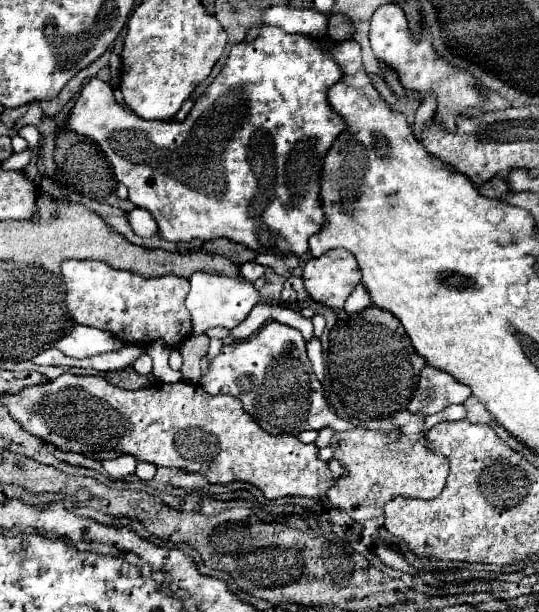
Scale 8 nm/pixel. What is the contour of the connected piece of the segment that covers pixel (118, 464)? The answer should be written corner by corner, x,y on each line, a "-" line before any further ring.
123,454
123,456
117,456
113,460
103,460
105,472
109,476
113,476
113,478
121,478
121,476
133,474
135,472
135,466
137,466
137,460
131,454

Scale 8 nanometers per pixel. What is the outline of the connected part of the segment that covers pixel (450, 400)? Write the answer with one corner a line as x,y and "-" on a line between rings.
425,366
419,378
419,386
409,404
409,412
435,414
451,404
463,404
467,400
467,386
459,384
447,372
439,372

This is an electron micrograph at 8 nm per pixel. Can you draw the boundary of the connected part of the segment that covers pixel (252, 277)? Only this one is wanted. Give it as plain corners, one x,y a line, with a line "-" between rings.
245,262
239,266
239,270
241,270
243,278
249,282
255,282
257,278
261,278
265,274
265,268
261,264
255,264
255,262

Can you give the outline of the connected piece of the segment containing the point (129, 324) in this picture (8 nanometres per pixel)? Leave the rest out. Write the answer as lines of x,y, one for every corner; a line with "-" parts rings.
65,260
61,264
61,272
65,278
67,286
67,308
69,314
85,326
101,328
113,332
121,342
125,344
151,344
153,340
161,338
167,342
169,348
181,344
191,332
191,314
187,312
183,300
185,300
185,278
177,278
173,274
159,276
159,278
143,278
139,274
131,274
125,270
115,270
103,262
93,262
93,260

